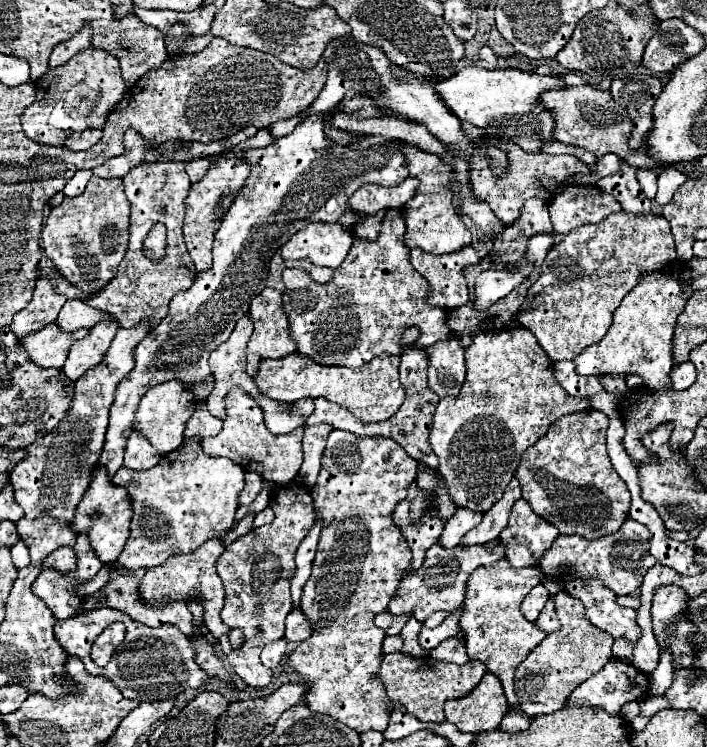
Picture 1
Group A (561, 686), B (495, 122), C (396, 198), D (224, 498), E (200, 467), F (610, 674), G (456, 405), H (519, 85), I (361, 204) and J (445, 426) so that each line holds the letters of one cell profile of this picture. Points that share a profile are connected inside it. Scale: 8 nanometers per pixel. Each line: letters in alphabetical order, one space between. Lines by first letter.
A
B H
C I
D E
F
G J

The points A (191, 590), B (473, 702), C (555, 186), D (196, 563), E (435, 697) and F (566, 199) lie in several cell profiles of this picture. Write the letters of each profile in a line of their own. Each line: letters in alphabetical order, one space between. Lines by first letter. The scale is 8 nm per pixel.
A D
B
C
E
F

